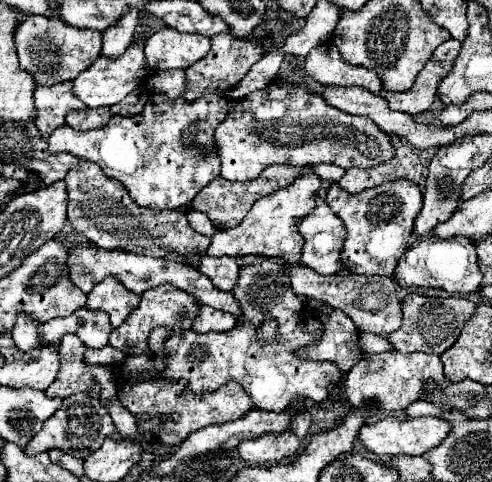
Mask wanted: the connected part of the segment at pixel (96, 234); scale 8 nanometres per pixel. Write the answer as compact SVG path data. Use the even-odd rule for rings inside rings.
M78 159L65 177L68 192L68 221L72 227L84 235L90 243L102 249L124 249L136 255L164 257L166 253L204 253L210 237L196 233L186 219L184 211L156 211L150 207L140 207L130 197L128 189L120 181L106 177L100 165ZM154 237L164 237L154 241Z

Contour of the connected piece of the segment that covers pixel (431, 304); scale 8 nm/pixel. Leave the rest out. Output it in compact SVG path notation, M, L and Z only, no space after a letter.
M408 293L402 303L402 327L386 333L388 343L396 351L410 353L410 351L422 351L422 353L444 353L444 349L452 347L456 337L460 335L460 329L464 327L464 321L474 313L474 303L464 297L426 297L418 293Z

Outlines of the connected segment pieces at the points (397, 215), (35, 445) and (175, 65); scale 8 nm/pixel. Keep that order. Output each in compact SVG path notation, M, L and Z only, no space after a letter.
M410 179L386 181L378 187L364 189L362 193L348 193L336 183L328 189L330 209L344 221L346 239L342 257L350 273L364 275L394 275L400 255L408 249L412 237L412 221L422 209L422 191L420 185Z
M78 393L78 395L66 397L64 405L52 417L44 421L40 433L36 433L36 437L32 437L30 443L26 445L26 453L36 455L48 449L64 449L64 451L72 451L80 455L80 459L86 459L90 453L94 453L102 445L106 437L120 439L120 433L116 431L112 417L108 417L108 411L100 405L98 399Z
M162 27L146 39L148 67L160 69L188 69L194 61L202 59L210 51L210 39L204 35L190 35L172 27Z

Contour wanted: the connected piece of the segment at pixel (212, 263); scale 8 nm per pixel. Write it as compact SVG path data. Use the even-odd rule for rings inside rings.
M204 255L198 269L210 277L210 281L220 289L220 291L232 291L238 281L240 265L236 265L236 257L210 257Z

